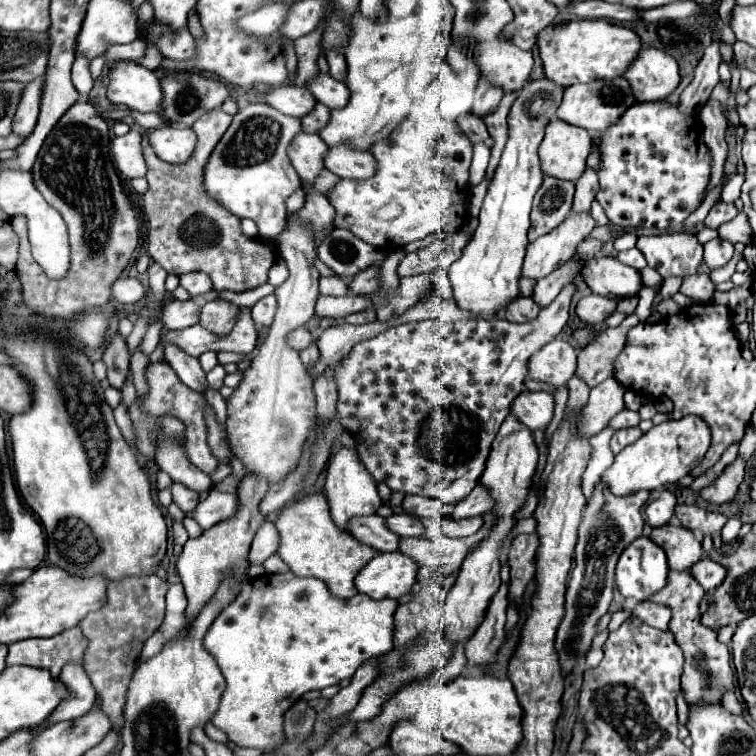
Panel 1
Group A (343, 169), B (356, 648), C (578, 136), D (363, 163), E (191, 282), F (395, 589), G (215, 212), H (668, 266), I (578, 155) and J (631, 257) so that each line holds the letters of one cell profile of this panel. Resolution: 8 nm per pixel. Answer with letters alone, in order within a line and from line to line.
A D
B
C I
E
F
G
H
J

